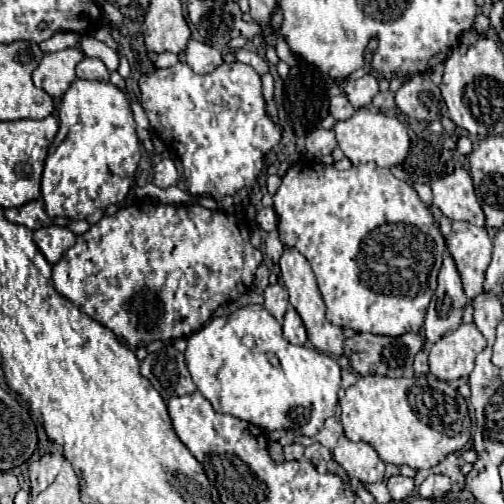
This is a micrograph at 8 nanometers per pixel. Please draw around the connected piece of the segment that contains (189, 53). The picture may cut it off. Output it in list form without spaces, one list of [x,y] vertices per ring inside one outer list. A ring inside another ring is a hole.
[[[190,39],[188,49],[186,49],[186,63],[196,71],[196,73],[212,73],[216,67],[222,65],[222,55],[218,49]]]

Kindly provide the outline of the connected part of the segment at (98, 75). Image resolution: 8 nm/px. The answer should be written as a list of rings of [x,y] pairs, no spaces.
[[[84,57],[84,61],[78,63],[78,67],[76,67],[76,75],[78,75],[78,79],[104,81],[104,83],[108,83],[108,79],[110,79],[104,63],[100,59],[94,59],[94,57]]]

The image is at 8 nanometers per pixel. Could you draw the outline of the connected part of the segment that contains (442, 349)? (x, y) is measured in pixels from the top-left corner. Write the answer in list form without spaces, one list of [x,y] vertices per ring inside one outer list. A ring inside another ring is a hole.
[[[462,323],[454,333],[442,337],[430,347],[430,373],[442,381],[468,377],[476,355],[486,347],[486,339],[476,325]]]

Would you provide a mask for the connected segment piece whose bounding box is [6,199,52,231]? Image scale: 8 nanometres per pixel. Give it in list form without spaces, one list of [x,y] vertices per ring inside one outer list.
[[[34,199],[22,207],[14,207],[14,209],[6,209],[10,221],[24,225],[32,231],[40,229],[40,227],[48,227],[52,223],[52,219],[46,215],[44,211],[44,203],[40,199]]]

